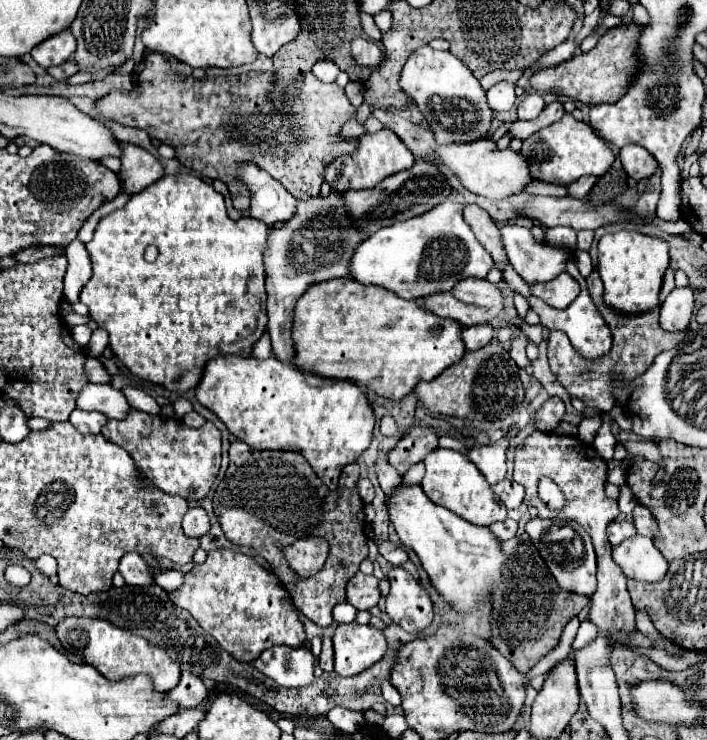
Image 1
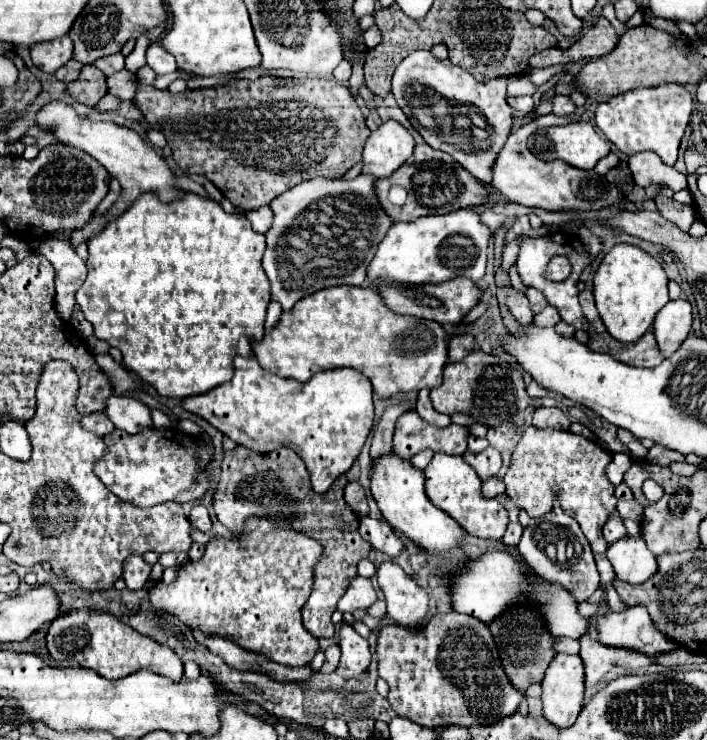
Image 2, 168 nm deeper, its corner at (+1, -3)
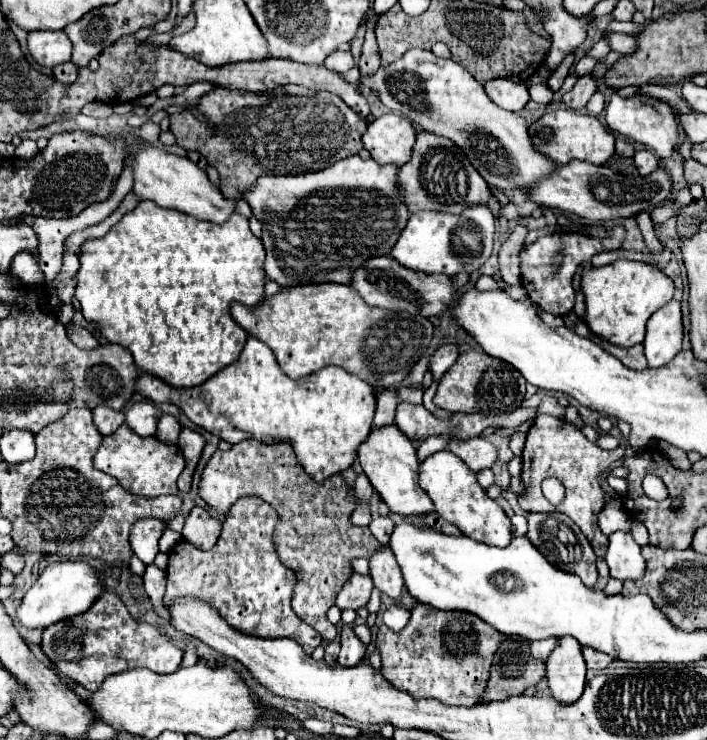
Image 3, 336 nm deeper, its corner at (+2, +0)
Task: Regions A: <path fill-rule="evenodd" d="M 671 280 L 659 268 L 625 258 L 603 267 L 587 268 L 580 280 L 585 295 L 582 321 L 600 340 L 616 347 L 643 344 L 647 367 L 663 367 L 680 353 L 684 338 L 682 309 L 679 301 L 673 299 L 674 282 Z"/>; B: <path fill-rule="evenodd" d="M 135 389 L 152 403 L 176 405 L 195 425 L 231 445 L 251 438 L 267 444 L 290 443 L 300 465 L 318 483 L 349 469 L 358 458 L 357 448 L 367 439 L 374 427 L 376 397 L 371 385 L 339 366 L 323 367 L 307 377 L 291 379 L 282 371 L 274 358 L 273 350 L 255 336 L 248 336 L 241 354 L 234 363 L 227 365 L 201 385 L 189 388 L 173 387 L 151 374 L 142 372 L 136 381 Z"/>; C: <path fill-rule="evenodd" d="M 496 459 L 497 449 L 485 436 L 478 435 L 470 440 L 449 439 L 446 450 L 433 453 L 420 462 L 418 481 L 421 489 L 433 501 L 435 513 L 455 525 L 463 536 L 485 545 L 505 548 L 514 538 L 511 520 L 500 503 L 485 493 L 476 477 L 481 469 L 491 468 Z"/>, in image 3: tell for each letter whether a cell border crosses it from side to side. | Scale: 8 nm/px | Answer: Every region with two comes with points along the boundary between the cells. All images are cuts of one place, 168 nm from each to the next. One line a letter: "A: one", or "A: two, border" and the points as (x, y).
A: two, border (672, 299), (663, 304), (646, 321), (645, 336), (642, 343)
B: one
C: two, border (446, 450), (450, 450), (475, 473)

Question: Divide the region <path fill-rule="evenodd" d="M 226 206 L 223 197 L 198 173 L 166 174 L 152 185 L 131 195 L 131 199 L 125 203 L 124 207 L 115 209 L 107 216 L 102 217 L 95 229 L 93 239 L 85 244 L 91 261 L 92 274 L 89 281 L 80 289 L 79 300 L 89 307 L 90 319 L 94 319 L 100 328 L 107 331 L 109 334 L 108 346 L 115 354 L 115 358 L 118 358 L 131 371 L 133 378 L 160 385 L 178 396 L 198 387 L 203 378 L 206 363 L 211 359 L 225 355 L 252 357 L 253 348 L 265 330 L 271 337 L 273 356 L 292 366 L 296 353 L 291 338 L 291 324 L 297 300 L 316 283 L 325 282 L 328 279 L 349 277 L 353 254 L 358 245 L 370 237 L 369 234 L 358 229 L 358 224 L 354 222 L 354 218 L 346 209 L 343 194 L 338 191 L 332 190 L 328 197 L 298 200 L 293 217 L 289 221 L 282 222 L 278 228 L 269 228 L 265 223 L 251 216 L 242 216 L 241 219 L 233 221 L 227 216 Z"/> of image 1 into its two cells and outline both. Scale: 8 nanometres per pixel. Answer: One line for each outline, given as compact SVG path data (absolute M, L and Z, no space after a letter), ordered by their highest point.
M198 173L166 174L152 185L131 195L131 199L125 203L124 207L115 209L102 217L95 229L93 239L85 244L91 261L92 274L89 281L80 289L79 300L89 307L90 319L94 319L100 328L107 331L108 346L115 354L115 358L118 358L131 371L133 378L160 385L178 396L198 387L203 378L206 363L211 359L225 355L252 357L253 348L268 325L264 250L270 228L251 216L242 216L241 219L233 221L227 216L226 206L223 197Z
M331 191L328 197L315 197L312 199L298 200L294 208L294 215L289 221L282 222L278 228L270 228L266 237L264 250L264 267L266 274L267 293L267 332L271 337L273 356L285 364L293 365L295 351L291 338L291 324L297 300L305 291L316 283L328 279L338 279L350 276L350 264L358 245L369 238L369 234L358 229L358 224L346 209L343 194Z

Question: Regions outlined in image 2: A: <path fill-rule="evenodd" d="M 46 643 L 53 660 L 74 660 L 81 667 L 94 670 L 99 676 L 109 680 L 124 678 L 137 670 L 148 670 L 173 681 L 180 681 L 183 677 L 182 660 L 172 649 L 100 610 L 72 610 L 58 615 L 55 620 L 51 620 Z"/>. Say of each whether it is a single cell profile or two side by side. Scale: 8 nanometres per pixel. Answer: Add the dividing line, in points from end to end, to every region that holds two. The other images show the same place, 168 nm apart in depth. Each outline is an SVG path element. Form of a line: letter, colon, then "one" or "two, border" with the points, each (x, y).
A: one

